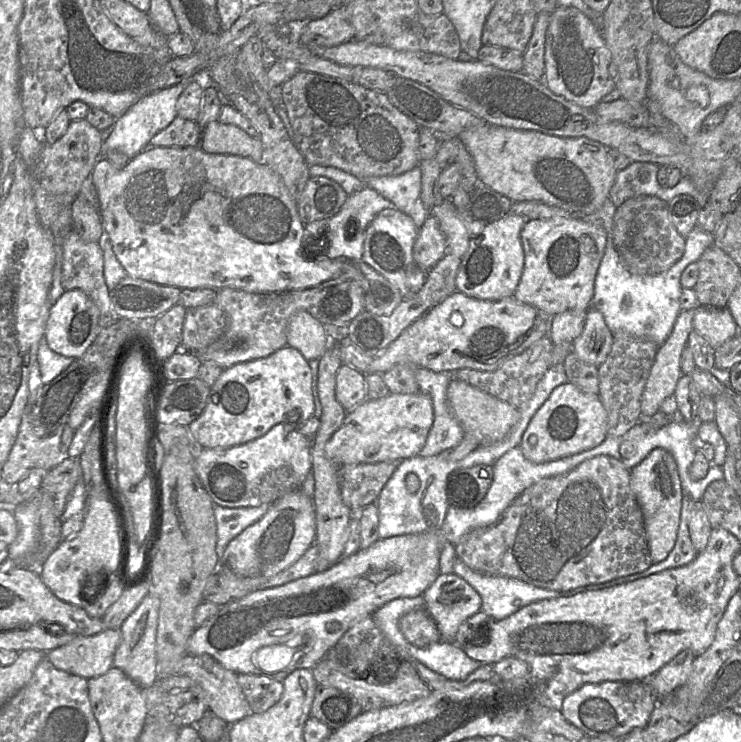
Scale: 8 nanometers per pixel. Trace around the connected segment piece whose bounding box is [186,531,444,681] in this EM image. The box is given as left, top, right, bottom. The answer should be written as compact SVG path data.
M440 531L379 538L371 546L349 557L342 557L322 572L299 578L281 586L258 589L230 600L197 627L187 641L186 653L208 654L227 670L239 674L263 675L283 681L296 669L312 669L343 634L363 618L396 598L423 595L440 574L439 561L443 535Z

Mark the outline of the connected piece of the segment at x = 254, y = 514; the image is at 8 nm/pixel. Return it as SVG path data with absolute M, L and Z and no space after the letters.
M271 503L258 507L229 508L214 505L217 525L216 552L221 561L227 545L246 528L258 522L269 510Z

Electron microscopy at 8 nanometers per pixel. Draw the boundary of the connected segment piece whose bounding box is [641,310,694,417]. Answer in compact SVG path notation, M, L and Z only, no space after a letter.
M682 310L666 341L659 346L641 402L641 417L660 411L662 402L675 392L682 375L681 355L693 330L694 310Z

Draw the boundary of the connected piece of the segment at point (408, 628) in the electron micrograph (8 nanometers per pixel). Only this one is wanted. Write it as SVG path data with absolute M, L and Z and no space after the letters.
M426 608L414 609L403 615L399 628L407 641L419 648L442 640L436 622Z

